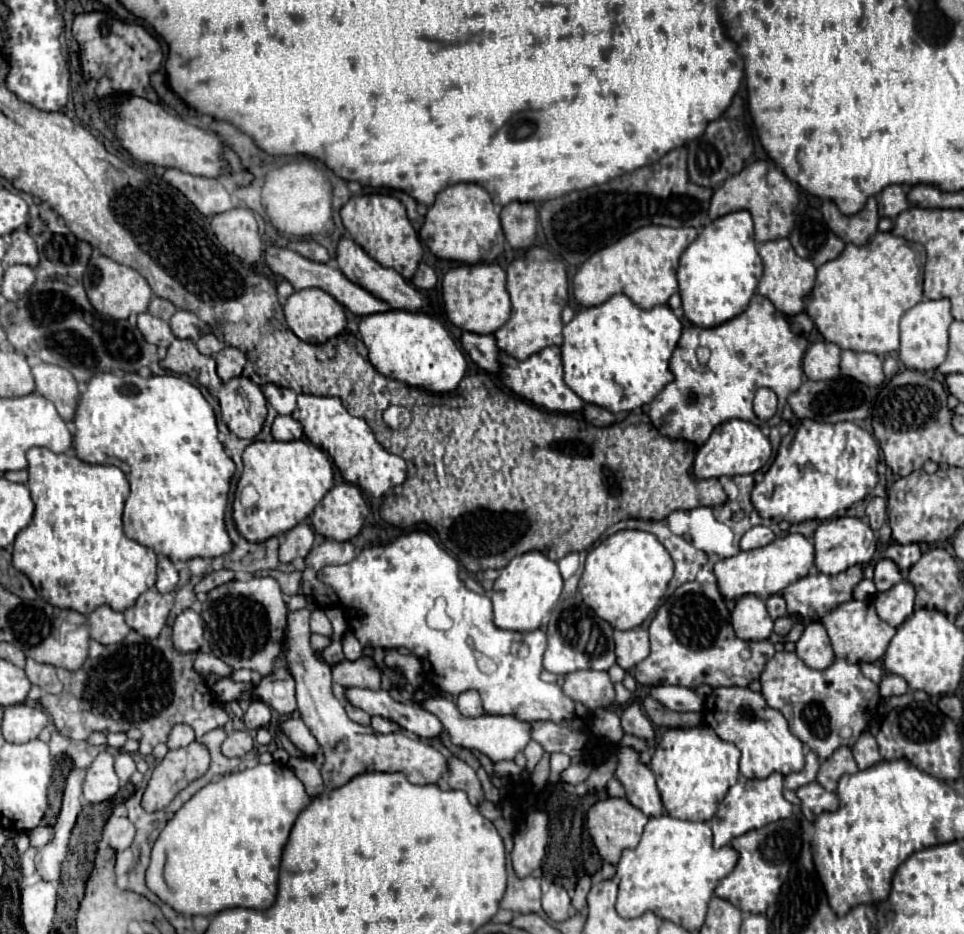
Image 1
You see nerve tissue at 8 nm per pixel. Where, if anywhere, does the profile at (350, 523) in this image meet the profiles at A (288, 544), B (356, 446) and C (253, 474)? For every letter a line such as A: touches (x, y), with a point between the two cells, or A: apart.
A: touches (312, 528)
B: touches (360, 490)
C: touches (321, 499)

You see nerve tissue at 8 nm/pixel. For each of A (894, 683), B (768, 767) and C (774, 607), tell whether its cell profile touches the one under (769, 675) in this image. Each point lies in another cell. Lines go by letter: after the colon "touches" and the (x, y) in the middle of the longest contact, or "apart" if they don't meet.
A: touches (879, 691)
B: touches (783, 717)
C: apart

